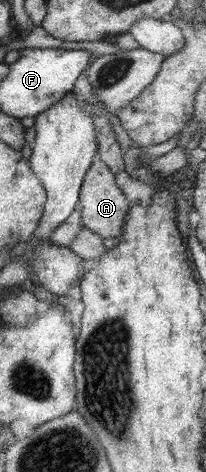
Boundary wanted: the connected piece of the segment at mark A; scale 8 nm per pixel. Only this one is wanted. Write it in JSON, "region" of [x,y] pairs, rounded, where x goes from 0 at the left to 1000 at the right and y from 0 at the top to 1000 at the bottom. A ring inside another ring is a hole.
{"region":[[[456,331],[388,400],[383,434],[398,436],[398,477],[490,500],[529,517],[568,511],[597,498],[636,430],[597,411],[592,398],[568,394],[558,369],[481,331]]]}

